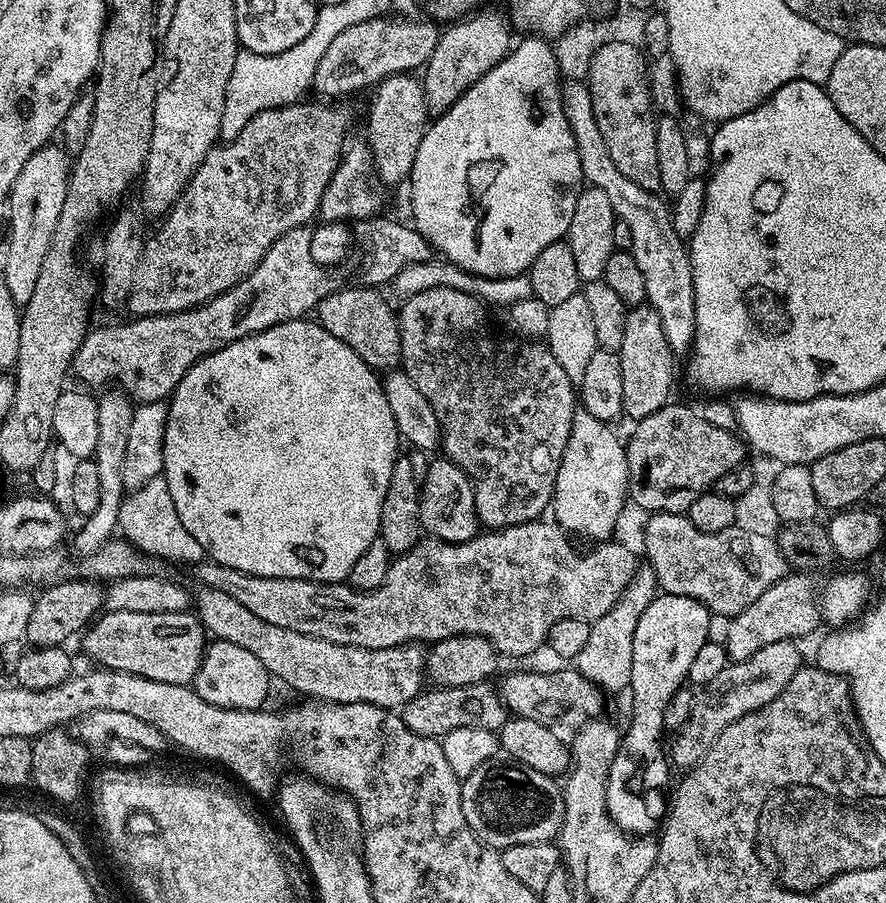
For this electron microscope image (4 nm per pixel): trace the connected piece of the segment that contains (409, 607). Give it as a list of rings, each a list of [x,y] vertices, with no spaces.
[[[548,518],[531,520],[525,524],[510,526],[509,528],[488,530],[466,542],[458,542],[457,544],[435,538],[424,538],[421,539],[419,544],[413,546],[409,552],[399,553],[393,559],[390,570],[386,570],[386,582],[382,582],[382,586],[378,586],[369,592],[358,592],[347,582],[323,584],[317,580],[303,580],[302,578],[262,578],[258,574],[246,574],[246,570],[234,570],[234,566],[216,564],[207,558],[195,565],[194,572],[196,572],[197,585],[222,590],[222,594],[230,594],[230,598],[236,599],[241,606],[246,606],[246,610],[252,611],[257,618],[262,618],[265,622],[272,623],[273,626],[282,626],[286,630],[298,630],[298,634],[306,634],[310,638],[318,638],[346,646],[358,646],[359,648],[393,648],[399,644],[415,644],[425,642],[424,640],[435,642],[455,636],[481,636],[494,645],[497,653],[504,655],[505,652],[508,656],[528,656],[531,652],[538,651],[540,647],[542,649],[545,647],[548,631],[550,626],[554,626],[554,622],[558,622],[562,618],[578,618],[589,622],[602,618],[602,614],[606,614],[606,610],[610,610],[614,606],[614,602],[618,602],[618,598],[622,598],[626,586],[630,586],[630,580],[634,578],[636,573],[638,567],[636,556],[624,544],[600,542],[592,546],[588,553],[584,553],[579,552],[568,540],[571,540],[569,533]]]

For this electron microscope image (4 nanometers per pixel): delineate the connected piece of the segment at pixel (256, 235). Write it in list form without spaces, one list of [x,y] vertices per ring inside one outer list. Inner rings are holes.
[[[336,102],[304,103],[262,110],[262,114],[254,114],[254,118],[246,122],[238,138],[211,148],[180,197],[157,223],[161,224],[156,233],[141,248],[136,224],[130,217],[120,216],[116,224],[109,226],[96,252],[100,276],[104,279],[104,285],[99,285],[98,296],[104,299],[106,307],[120,308],[125,304],[133,317],[161,316],[197,308],[242,282],[282,234],[307,225],[307,220],[319,213],[322,194],[346,147],[344,135],[352,124],[352,116]]]

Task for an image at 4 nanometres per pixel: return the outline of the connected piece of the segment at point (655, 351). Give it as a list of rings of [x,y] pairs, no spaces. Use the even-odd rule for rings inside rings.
[[[645,302],[636,308],[628,309],[626,330],[622,334],[622,346],[619,350],[620,365],[622,366],[622,398],[624,399],[624,416],[635,422],[654,414],[662,405],[669,403],[672,392],[672,360],[674,354],[666,342],[666,330],[662,330],[662,318],[658,318],[658,310]]]

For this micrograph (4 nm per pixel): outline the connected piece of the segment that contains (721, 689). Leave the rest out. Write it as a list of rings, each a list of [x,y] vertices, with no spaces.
[[[795,640],[774,642],[771,646],[762,646],[758,654],[750,654],[745,660],[734,660],[728,663],[714,678],[714,682],[703,685],[696,692],[696,701],[692,703],[692,712],[687,722],[679,725],[676,741],[670,744],[670,760],[680,770],[687,770],[699,764],[700,760],[710,750],[710,746],[730,726],[730,722],[738,722],[746,714],[774,702],[778,694],[794,678],[794,674],[802,667],[800,661],[801,645]]]

